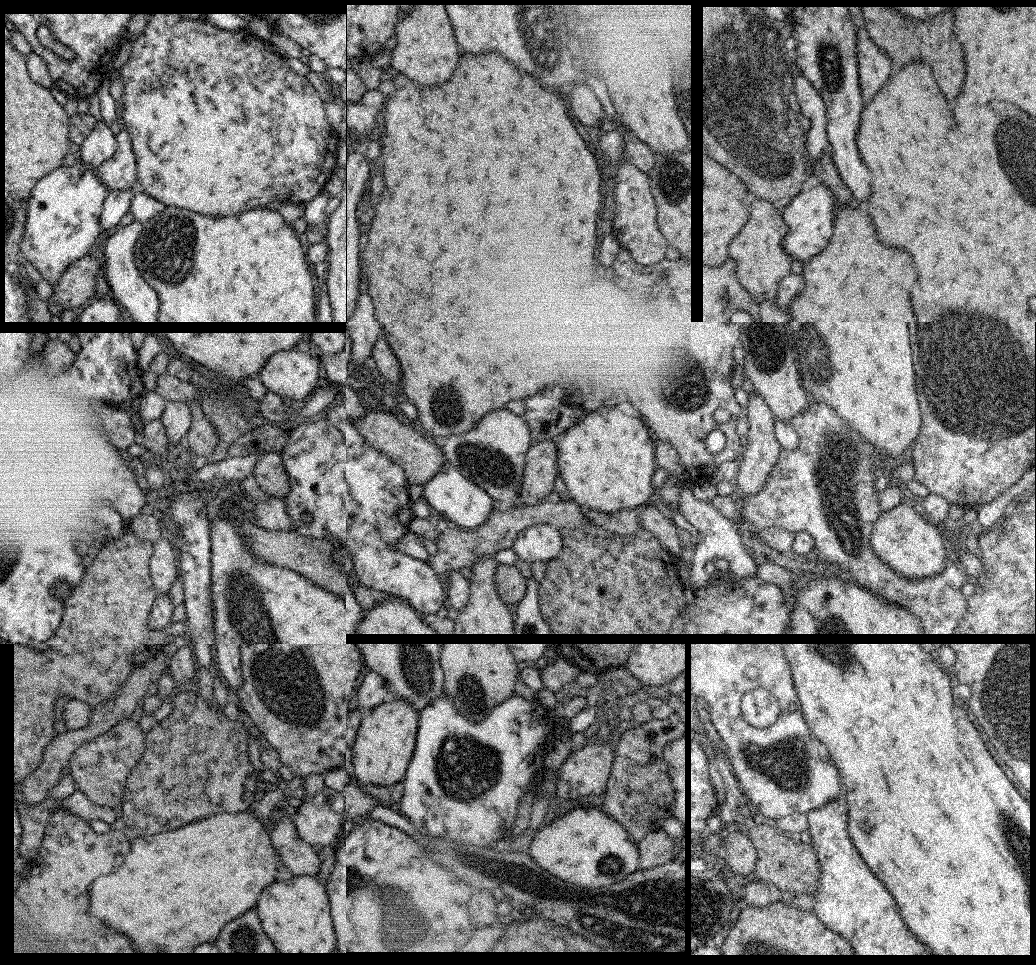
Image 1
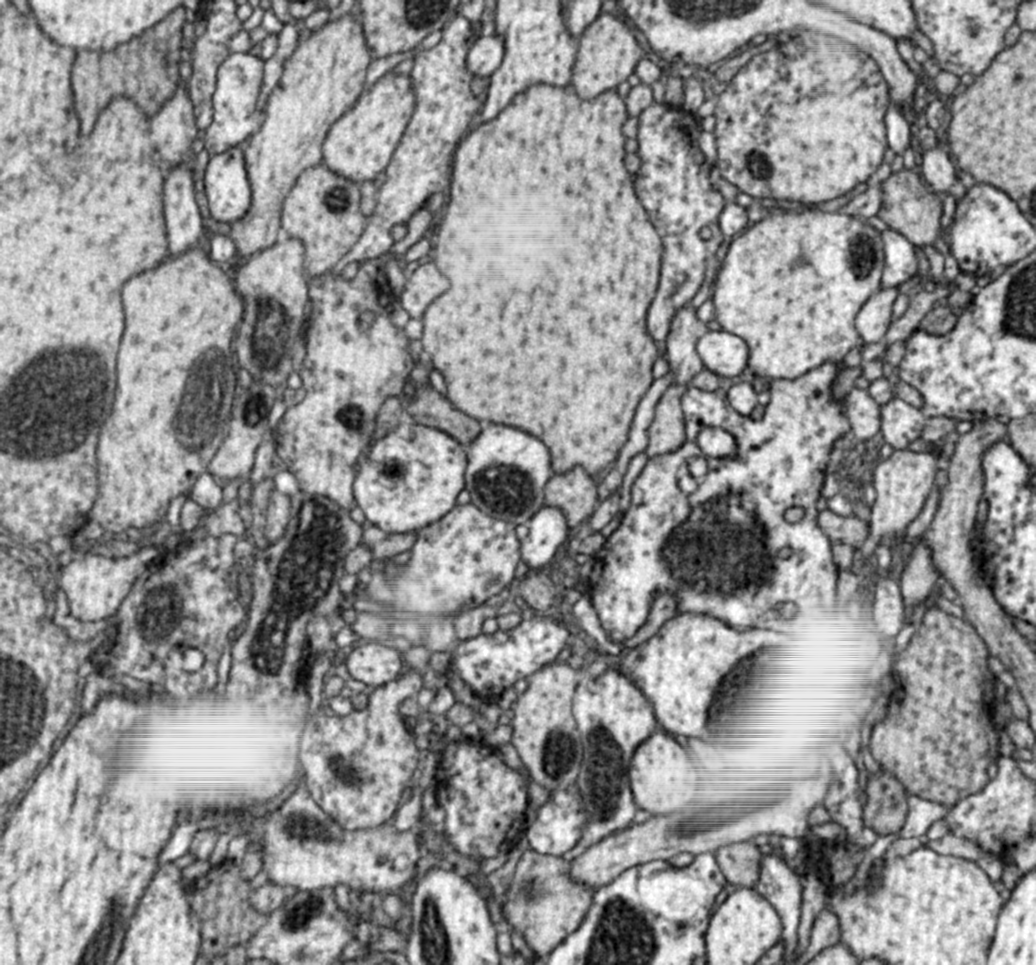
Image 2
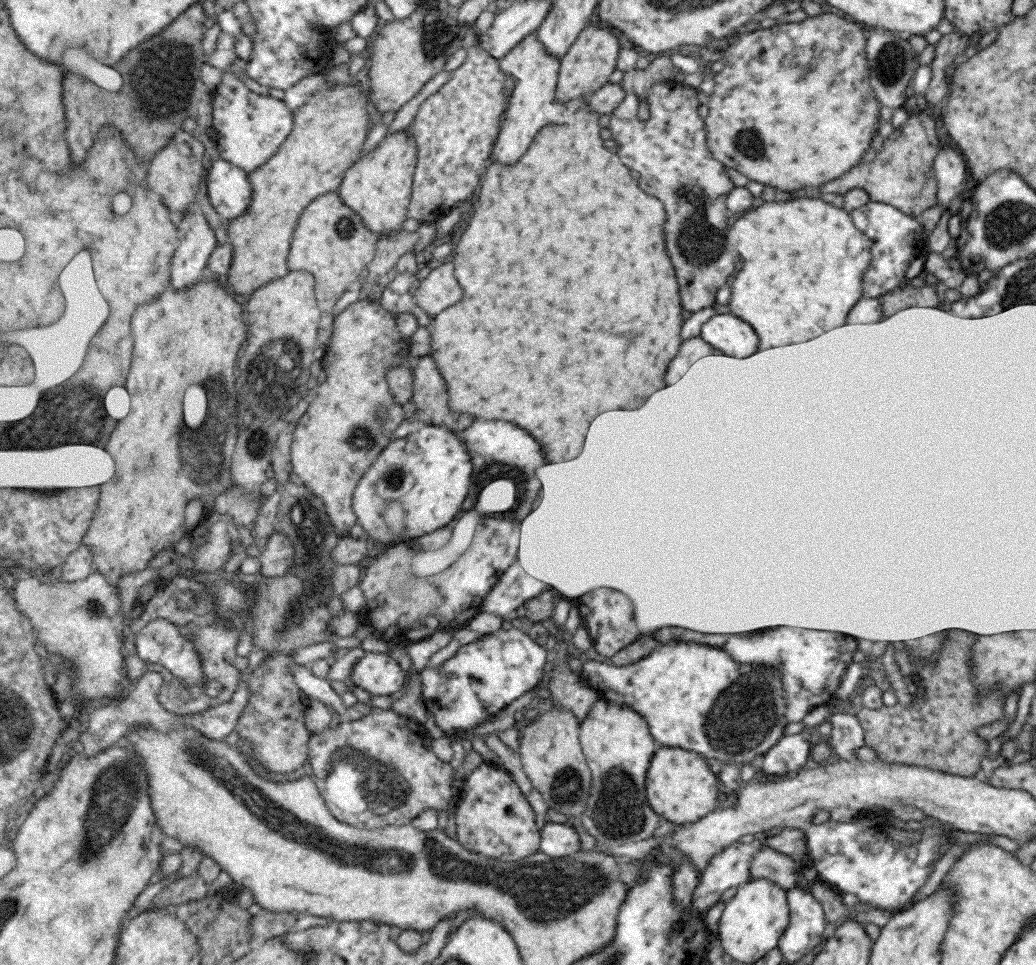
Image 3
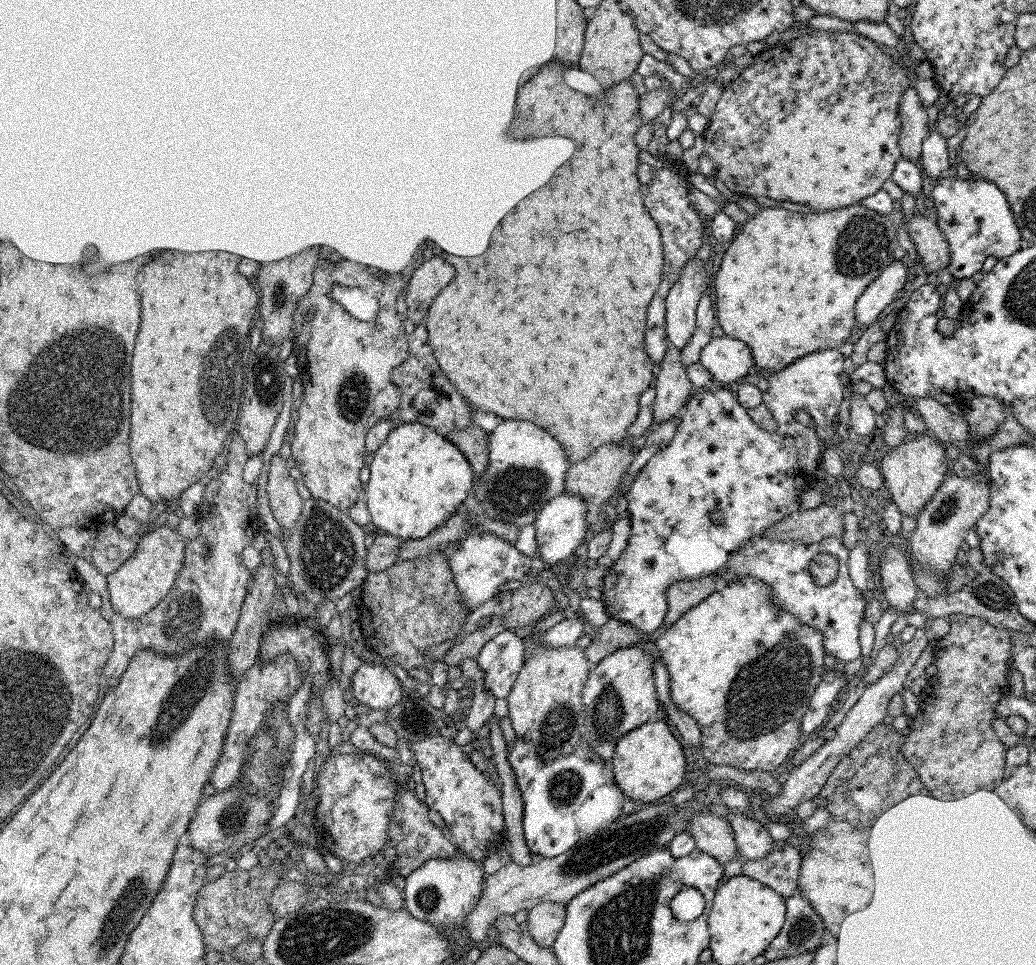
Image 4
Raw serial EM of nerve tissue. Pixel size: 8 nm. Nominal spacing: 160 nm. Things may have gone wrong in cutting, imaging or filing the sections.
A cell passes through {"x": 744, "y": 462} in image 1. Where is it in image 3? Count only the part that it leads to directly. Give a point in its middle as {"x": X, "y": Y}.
{"x": 279, "y": 554}

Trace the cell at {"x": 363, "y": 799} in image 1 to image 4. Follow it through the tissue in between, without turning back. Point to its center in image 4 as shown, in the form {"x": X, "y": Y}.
{"x": 713, "y": 835}

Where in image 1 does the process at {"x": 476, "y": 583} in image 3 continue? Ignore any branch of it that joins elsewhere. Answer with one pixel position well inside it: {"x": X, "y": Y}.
{"x": 534, "y": 543}

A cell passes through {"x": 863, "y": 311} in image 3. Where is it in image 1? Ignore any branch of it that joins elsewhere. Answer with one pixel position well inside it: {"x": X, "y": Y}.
{"x": 127, "y": 287}

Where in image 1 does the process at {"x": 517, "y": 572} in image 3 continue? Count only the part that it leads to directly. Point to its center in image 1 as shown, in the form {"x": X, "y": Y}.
{"x": 448, "y": 494}

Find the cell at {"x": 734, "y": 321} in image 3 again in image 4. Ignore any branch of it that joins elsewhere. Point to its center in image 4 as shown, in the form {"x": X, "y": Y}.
{"x": 727, "y": 359}

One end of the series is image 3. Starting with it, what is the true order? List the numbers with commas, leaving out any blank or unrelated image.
3, 2, 4, 1

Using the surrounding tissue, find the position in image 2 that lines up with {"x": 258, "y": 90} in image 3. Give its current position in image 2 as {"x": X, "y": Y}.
{"x": 244, "y": 72}

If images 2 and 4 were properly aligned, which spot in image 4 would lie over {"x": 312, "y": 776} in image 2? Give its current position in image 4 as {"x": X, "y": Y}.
{"x": 317, "y": 796}

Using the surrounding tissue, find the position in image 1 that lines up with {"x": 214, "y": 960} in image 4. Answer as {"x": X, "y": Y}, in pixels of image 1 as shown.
{"x": 813, "y": 928}

